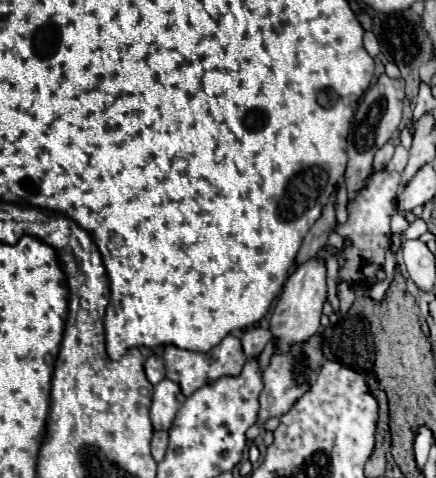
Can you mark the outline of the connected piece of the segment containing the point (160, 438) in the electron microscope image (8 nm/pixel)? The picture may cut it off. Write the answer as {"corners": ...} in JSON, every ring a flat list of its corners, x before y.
{"corners":[[155,432,155,434,153,434,151,452,153,452,153,458,155,458,157,462,163,460,165,450,167,450,167,442,169,442,169,432]]}

